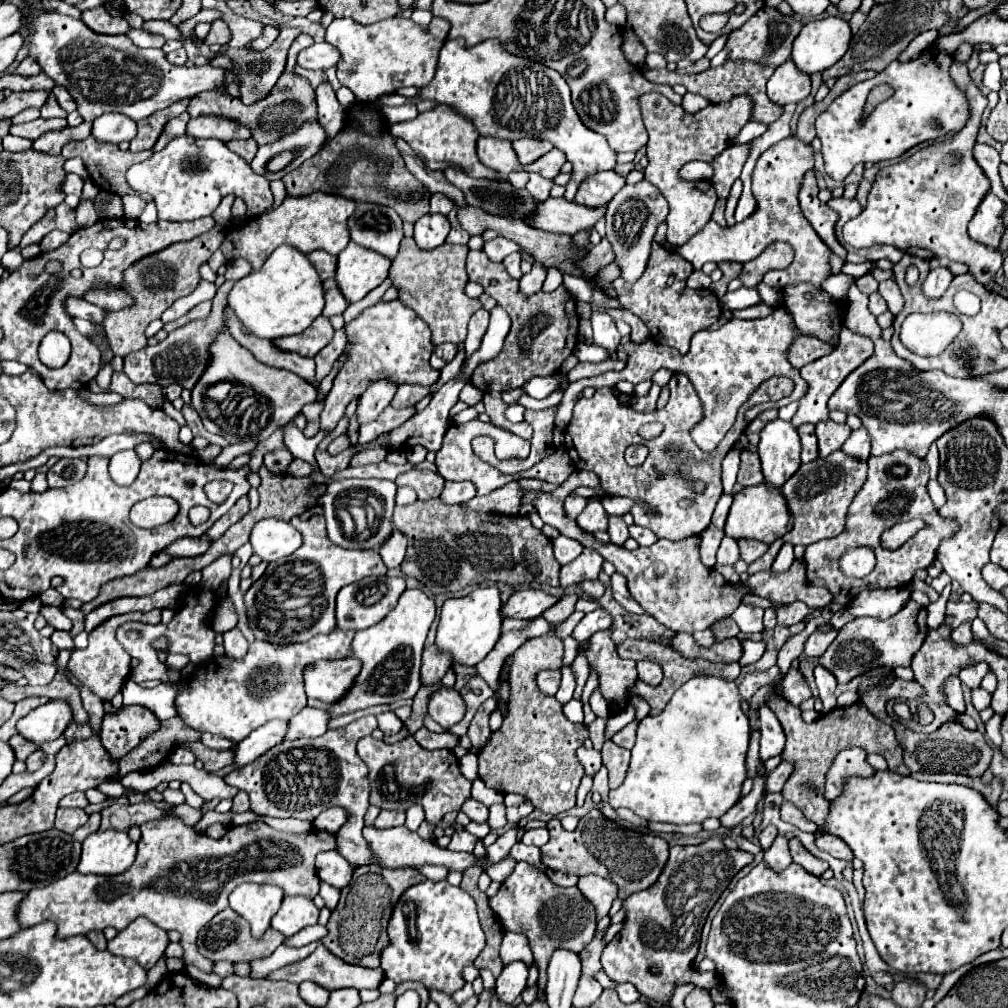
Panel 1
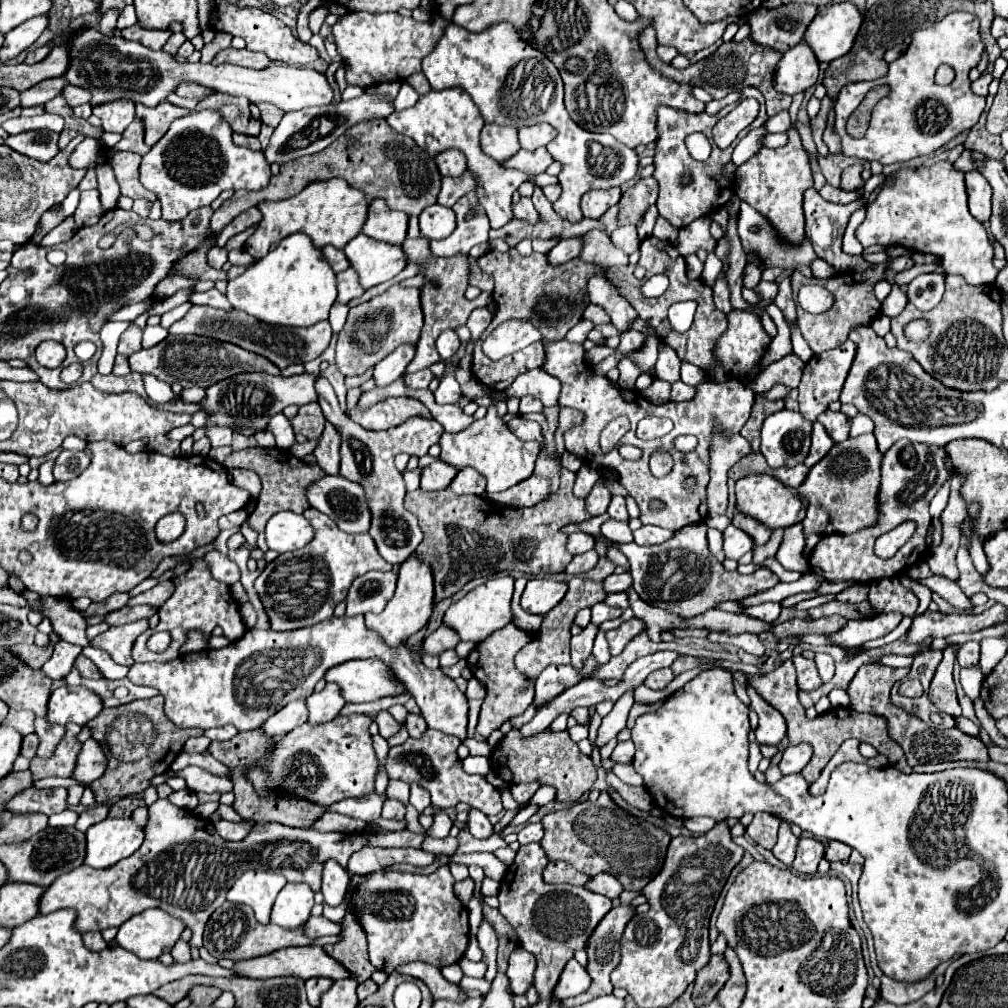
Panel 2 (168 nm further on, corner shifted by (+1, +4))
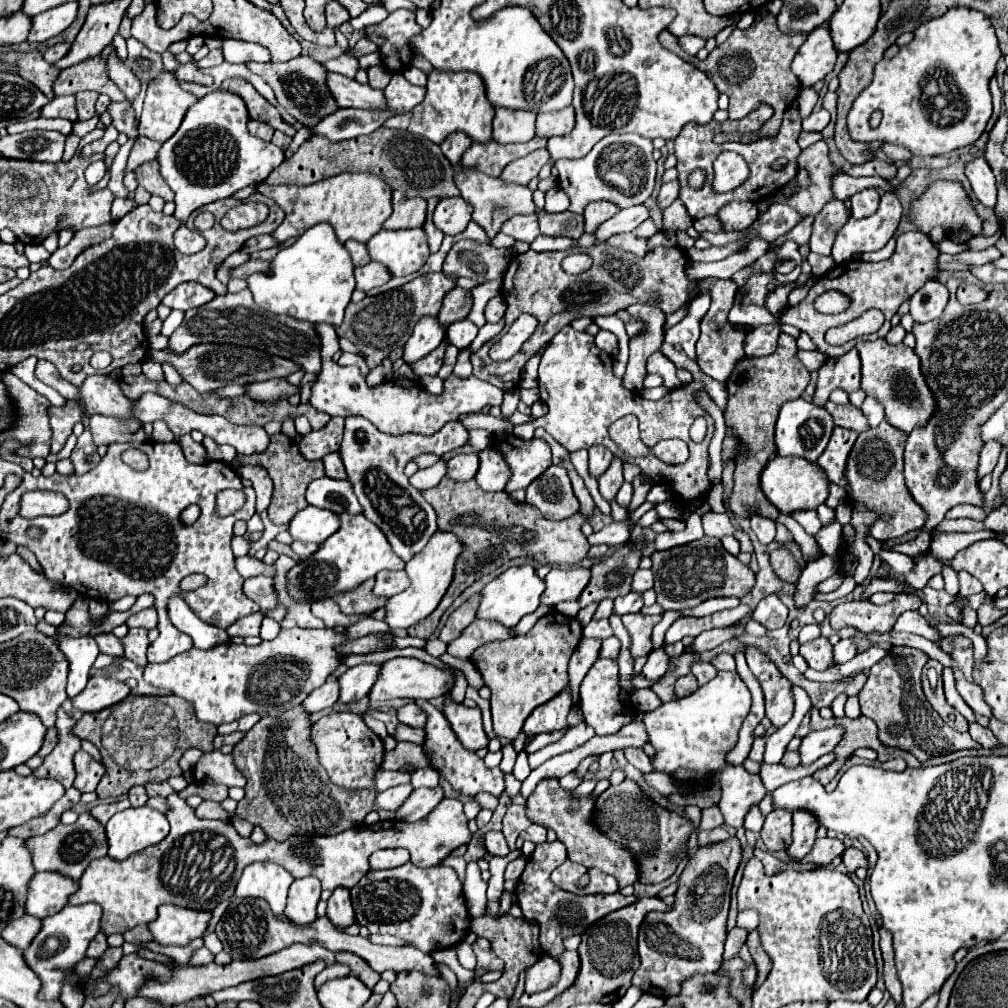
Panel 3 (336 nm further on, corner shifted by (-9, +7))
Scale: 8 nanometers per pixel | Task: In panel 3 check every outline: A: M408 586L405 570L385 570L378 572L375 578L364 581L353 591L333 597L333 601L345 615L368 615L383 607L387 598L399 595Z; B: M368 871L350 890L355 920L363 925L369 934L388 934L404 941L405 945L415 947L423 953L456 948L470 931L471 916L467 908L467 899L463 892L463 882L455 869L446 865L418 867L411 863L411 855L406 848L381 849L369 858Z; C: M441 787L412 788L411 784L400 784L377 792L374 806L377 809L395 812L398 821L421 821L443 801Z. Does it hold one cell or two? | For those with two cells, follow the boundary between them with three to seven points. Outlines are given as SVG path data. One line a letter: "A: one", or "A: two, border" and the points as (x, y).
A: two, border (375, 578), (371, 591), (378, 596), (386, 598)
B: two, border (410, 861), (407, 860), (391, 868), (371, 870)
C: two, border (413, 788), (404, 800), (395, 812)

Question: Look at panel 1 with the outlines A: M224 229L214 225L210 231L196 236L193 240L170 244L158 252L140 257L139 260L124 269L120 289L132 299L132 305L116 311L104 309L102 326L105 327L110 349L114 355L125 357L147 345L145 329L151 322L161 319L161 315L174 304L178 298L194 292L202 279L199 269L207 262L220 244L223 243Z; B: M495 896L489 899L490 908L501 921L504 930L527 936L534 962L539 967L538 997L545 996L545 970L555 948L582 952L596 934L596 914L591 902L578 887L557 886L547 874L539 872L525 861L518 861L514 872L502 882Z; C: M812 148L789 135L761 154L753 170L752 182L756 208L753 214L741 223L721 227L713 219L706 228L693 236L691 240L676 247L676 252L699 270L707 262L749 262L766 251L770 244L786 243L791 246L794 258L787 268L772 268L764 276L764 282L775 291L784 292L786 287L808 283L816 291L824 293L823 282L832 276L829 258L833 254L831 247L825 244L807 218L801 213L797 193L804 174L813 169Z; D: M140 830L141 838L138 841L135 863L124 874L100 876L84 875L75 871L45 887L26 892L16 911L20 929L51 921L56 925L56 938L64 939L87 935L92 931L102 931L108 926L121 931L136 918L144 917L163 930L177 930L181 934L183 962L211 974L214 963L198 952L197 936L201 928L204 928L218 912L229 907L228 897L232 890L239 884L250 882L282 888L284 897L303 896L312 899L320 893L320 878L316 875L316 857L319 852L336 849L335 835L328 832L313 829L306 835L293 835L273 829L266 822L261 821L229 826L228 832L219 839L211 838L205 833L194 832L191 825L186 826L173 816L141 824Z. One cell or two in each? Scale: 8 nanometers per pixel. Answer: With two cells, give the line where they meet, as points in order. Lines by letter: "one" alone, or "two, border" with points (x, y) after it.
A: one
B: one
C: one
D: one

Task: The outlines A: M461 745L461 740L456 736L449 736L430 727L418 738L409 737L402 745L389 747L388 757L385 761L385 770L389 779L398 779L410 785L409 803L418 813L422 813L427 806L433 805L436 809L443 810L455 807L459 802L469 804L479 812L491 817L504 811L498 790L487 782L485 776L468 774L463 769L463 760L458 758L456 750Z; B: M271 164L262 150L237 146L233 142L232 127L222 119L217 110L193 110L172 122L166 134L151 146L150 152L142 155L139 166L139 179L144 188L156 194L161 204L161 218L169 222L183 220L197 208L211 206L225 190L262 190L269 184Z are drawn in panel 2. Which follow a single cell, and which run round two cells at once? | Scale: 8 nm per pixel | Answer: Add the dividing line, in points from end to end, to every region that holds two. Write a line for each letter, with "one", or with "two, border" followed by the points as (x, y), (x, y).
A: two, border (410, 785), (413, 782), (420, 784), (429, 793), (431, 804)
B: one

